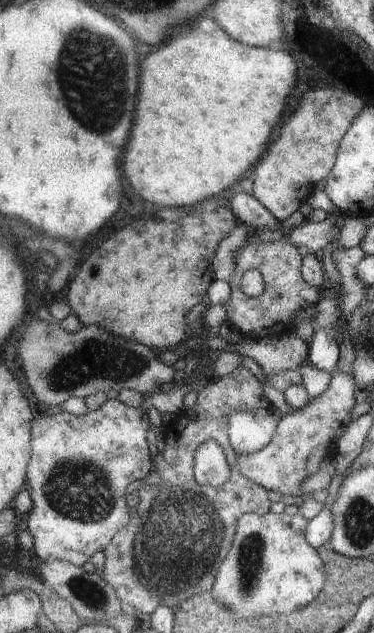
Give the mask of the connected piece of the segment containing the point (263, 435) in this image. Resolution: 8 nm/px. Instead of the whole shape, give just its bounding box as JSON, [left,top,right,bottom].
[229,405,282,454]

